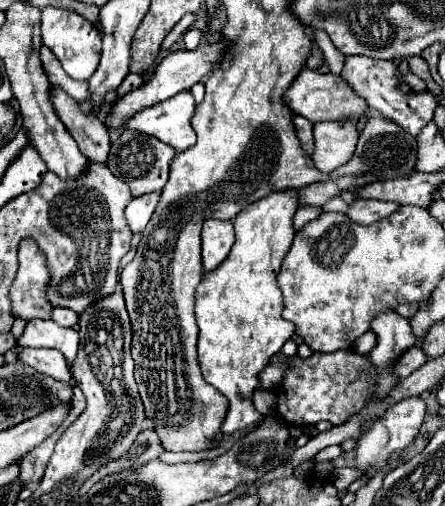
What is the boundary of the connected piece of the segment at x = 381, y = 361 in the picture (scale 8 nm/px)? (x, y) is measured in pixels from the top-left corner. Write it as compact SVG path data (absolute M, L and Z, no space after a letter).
M385 311L377 315L371 323L371 331L377 335L377 345L369 357L379 373L379 389L371 401L377 401L397 385L397 377L391 373L391 365L403 351L417 343L417 337L411 331L409 319L401 317L397 311Z

